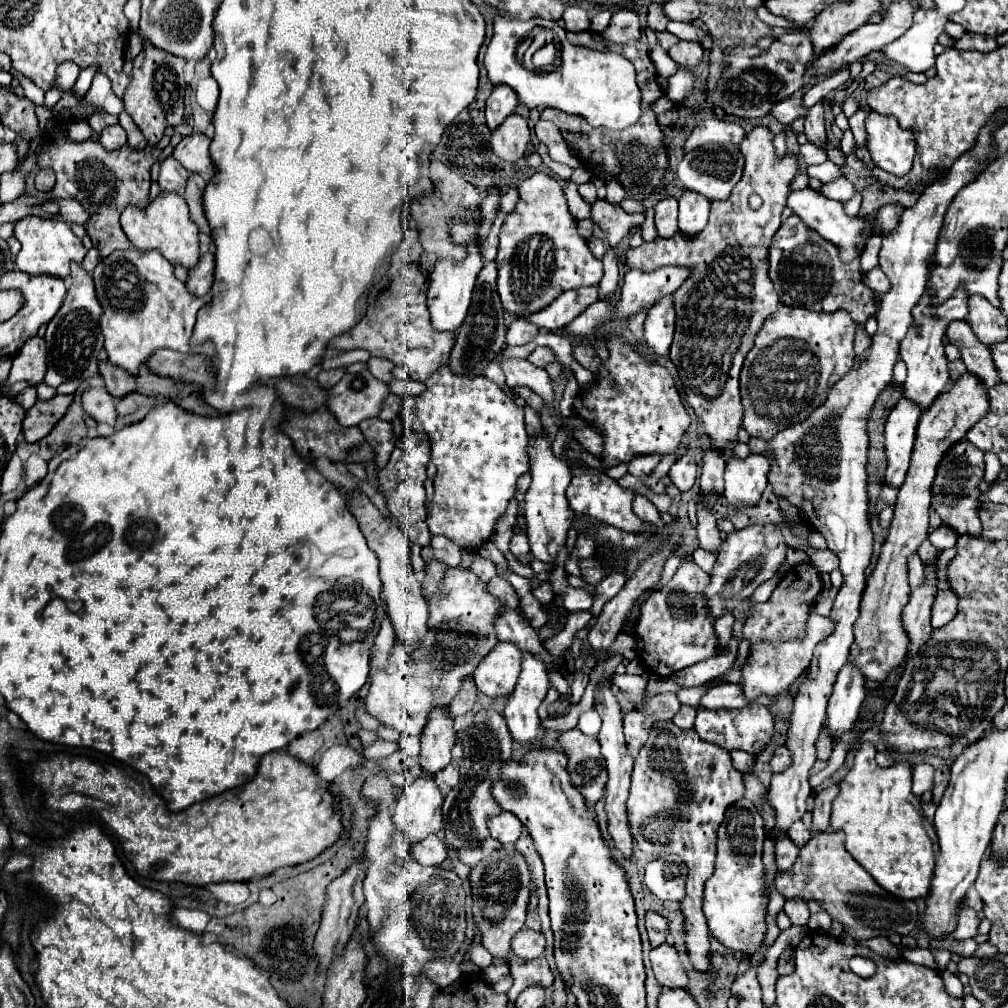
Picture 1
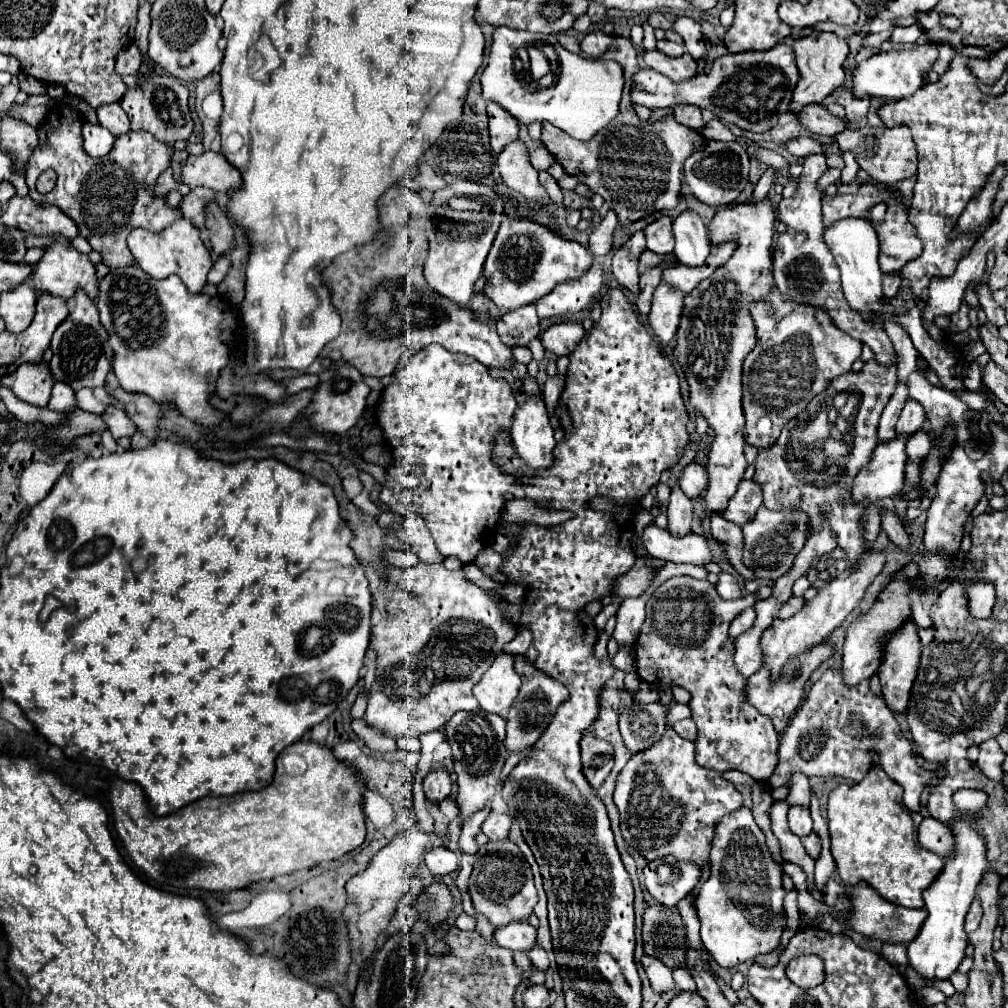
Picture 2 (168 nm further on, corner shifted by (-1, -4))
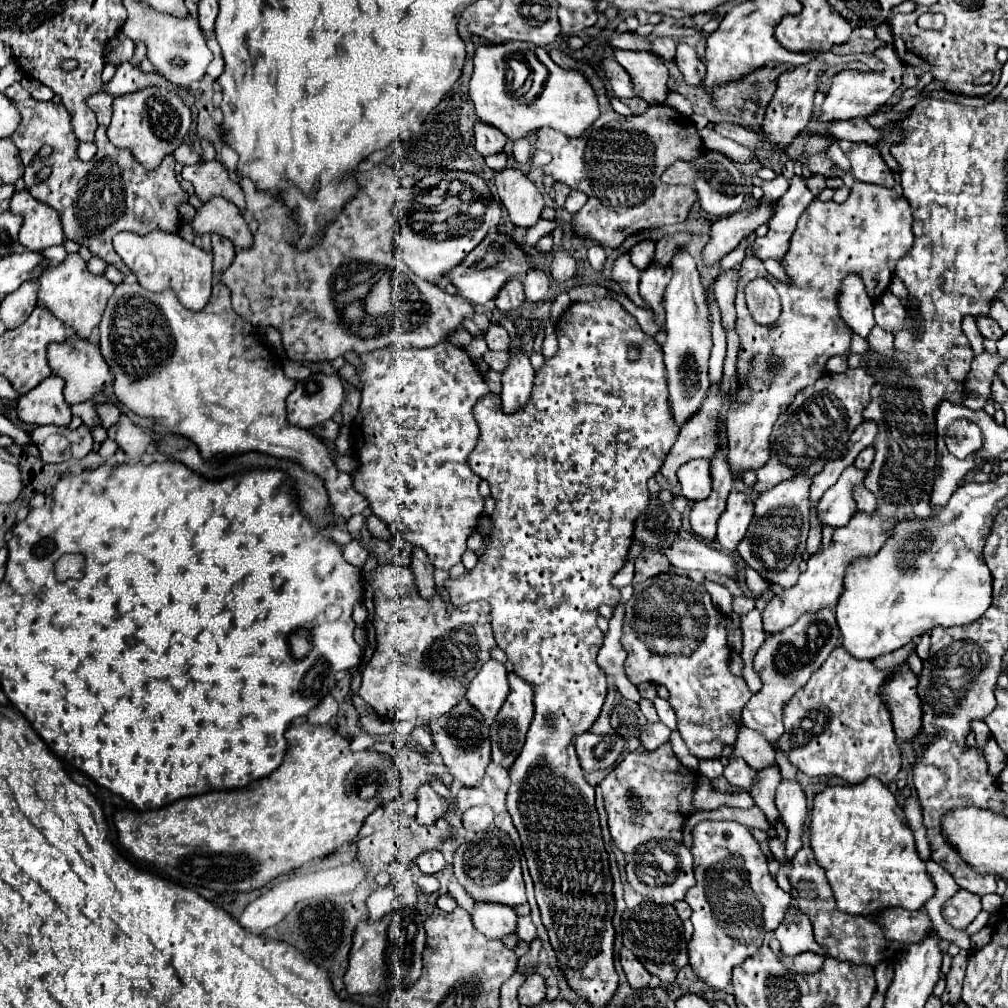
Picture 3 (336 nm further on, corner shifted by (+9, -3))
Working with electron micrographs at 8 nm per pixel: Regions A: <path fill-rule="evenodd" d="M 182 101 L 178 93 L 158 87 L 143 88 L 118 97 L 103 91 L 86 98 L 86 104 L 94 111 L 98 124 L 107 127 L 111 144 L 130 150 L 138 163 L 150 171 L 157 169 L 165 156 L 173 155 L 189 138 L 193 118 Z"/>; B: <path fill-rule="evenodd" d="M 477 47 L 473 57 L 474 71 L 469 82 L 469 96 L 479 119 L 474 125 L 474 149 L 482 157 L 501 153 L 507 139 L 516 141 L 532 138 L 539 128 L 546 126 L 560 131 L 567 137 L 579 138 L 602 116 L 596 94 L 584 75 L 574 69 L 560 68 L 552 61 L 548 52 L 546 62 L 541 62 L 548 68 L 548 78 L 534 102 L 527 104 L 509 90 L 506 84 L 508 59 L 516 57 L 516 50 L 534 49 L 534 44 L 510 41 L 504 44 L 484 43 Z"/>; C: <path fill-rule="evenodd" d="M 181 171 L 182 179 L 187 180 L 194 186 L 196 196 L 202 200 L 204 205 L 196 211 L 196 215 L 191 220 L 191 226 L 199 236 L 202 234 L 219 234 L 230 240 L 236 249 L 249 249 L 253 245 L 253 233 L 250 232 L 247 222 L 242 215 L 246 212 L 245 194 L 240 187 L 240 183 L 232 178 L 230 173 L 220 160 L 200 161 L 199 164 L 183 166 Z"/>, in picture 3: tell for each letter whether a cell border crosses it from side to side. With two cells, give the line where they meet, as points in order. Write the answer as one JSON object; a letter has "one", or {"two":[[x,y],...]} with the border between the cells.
{"A":{"two":[[114,97],[110,123],[107,127]]},"B":{"two":[[479,121],[484,121],[493,126],[507,138]]},"C":{"two":[[203,202],[212,197],[221,196],[231,201],[241,215]]}}

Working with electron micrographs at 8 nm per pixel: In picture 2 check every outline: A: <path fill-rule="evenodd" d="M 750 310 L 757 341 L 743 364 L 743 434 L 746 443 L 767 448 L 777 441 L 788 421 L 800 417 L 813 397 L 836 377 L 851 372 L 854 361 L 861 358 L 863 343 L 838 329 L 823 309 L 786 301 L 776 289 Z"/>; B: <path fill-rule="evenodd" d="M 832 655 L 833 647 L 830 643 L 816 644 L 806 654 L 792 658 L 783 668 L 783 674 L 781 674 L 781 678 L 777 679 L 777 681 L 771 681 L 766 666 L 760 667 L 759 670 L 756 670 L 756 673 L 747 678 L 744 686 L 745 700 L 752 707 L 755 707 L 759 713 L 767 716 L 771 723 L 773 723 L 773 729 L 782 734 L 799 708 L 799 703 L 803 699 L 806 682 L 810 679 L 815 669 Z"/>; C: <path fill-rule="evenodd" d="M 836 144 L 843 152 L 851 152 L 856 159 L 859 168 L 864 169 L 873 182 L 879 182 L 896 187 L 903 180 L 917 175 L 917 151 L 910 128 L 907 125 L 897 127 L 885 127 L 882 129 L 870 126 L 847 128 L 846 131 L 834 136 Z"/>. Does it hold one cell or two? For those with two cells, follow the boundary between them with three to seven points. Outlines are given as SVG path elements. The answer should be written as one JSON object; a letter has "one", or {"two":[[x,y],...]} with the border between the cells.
{"A":"one","B":"one","C":"one"}

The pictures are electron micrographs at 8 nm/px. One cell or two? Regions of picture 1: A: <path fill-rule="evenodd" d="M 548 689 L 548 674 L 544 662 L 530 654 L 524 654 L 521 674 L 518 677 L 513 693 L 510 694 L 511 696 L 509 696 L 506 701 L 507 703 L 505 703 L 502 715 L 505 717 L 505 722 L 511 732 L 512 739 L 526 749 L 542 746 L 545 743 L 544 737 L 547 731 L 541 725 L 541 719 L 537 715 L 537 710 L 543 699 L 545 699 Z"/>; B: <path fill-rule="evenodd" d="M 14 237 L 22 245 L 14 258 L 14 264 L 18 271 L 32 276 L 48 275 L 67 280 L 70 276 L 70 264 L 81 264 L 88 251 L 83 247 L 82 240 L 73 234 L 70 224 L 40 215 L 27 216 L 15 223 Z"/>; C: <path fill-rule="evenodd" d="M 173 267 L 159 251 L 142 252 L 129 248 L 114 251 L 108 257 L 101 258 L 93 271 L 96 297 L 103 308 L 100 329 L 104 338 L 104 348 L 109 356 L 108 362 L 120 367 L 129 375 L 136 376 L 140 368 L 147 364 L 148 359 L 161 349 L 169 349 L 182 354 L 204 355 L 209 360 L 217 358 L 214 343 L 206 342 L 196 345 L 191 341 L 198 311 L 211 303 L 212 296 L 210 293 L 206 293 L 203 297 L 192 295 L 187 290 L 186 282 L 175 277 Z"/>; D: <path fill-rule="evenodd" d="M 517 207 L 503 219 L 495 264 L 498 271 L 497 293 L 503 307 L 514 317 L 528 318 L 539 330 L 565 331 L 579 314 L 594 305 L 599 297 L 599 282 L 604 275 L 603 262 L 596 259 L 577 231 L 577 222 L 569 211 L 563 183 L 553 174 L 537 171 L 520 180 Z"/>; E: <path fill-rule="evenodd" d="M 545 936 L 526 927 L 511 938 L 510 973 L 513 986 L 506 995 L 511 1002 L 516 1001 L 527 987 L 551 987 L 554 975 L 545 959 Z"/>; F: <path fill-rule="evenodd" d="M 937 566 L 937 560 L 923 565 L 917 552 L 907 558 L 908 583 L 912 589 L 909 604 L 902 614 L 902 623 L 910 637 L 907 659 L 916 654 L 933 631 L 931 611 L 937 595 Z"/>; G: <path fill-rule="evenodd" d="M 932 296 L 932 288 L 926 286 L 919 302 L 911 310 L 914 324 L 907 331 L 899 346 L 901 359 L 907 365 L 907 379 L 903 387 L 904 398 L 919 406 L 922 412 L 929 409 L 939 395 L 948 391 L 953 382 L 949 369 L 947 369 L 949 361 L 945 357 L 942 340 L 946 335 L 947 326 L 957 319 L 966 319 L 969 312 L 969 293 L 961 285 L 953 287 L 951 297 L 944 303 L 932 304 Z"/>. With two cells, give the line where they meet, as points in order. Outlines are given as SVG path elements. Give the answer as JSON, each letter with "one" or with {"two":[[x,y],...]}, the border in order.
{"A":"one","B":"one","C":"one","D":{"two":[[598,284],[563,290],[553,300],[527,317]]},"E":{"two":[[512,954],[521,959],[534,959],[543,956]]},"F":{"two":[[924,565],[922,580],[912,590]]},"G":"one"}

